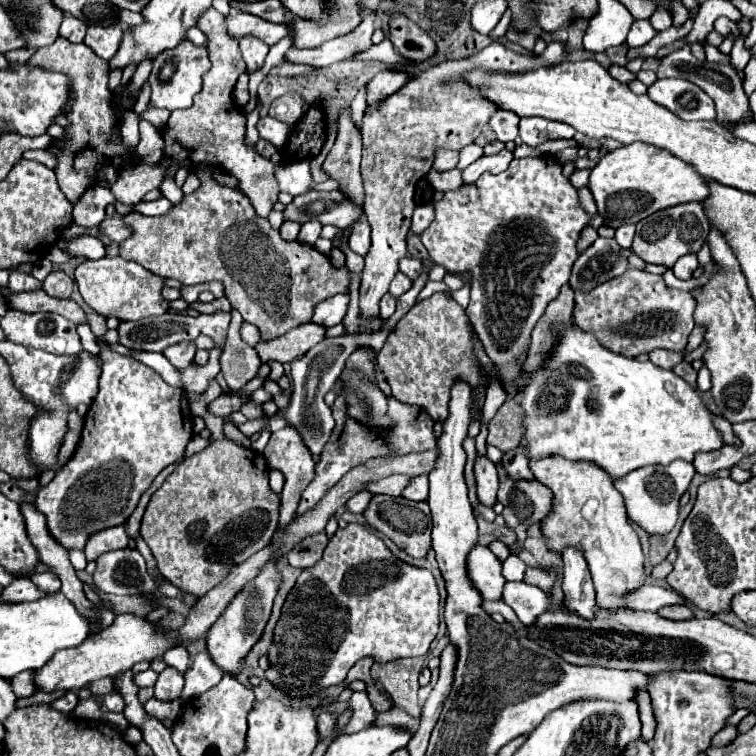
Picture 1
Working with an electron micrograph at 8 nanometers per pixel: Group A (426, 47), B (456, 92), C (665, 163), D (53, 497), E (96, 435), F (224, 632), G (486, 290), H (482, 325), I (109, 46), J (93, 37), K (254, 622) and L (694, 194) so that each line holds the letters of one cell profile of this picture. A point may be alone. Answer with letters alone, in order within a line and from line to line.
A
B
C L
D E
F K
G H
I J

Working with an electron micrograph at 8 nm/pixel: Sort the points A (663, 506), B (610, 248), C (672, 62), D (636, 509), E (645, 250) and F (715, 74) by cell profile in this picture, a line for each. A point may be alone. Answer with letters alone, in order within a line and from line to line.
A D
B
C F
E

